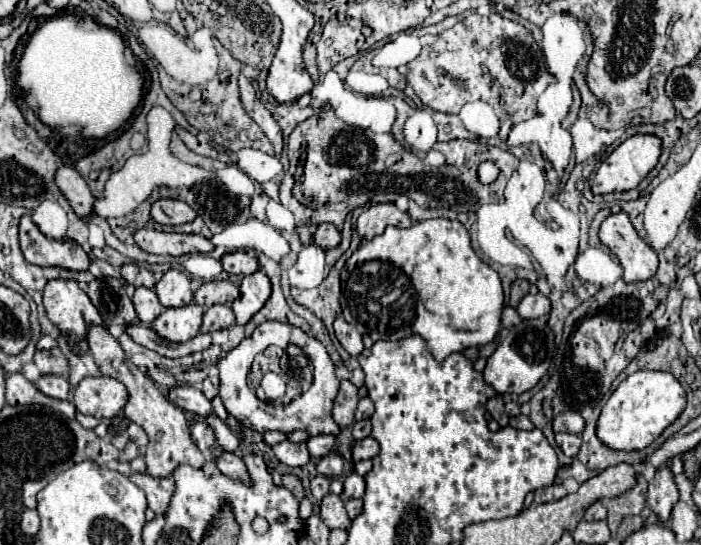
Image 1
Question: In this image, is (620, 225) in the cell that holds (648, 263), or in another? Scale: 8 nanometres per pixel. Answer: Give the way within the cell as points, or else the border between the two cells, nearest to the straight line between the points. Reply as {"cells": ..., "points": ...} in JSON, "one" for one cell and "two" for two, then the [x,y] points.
{"cells":"one","points":[[634,244]]}

